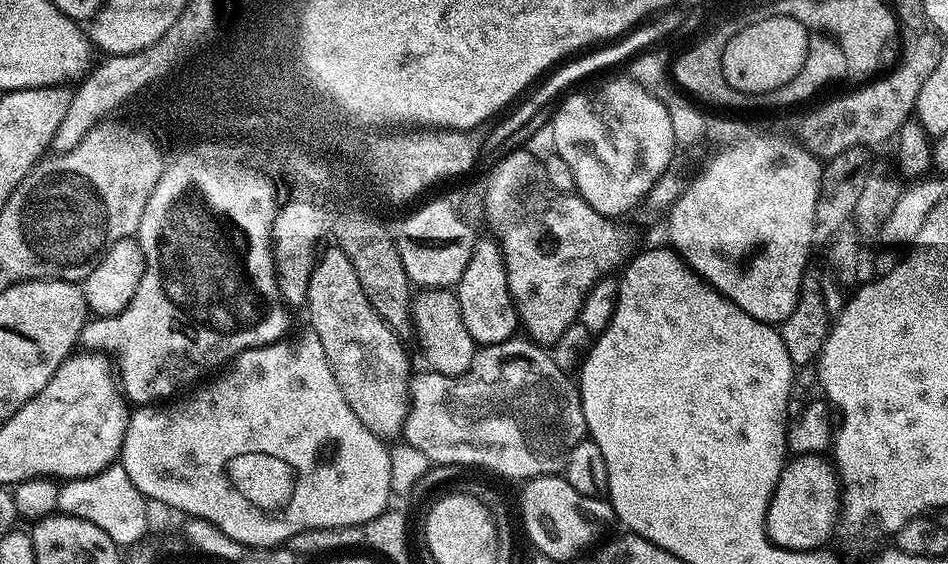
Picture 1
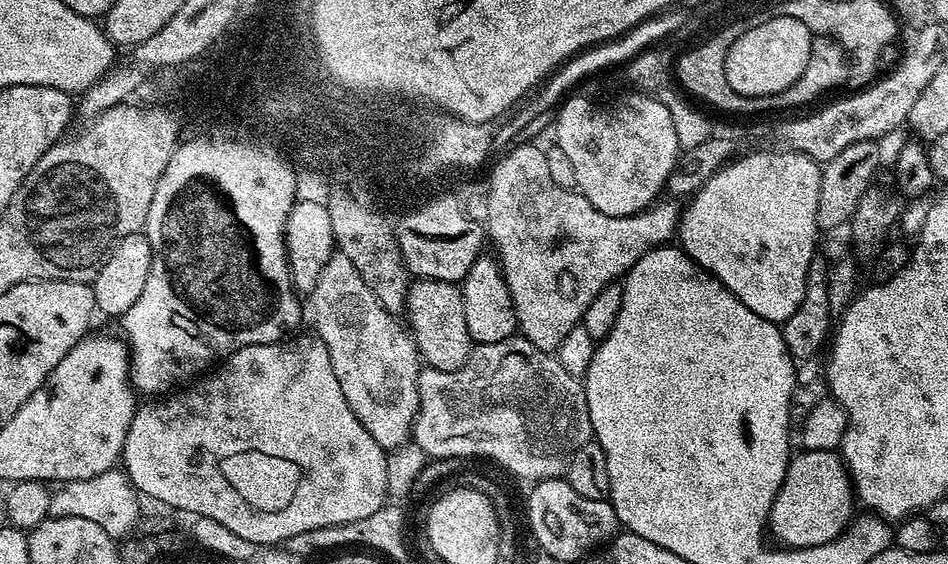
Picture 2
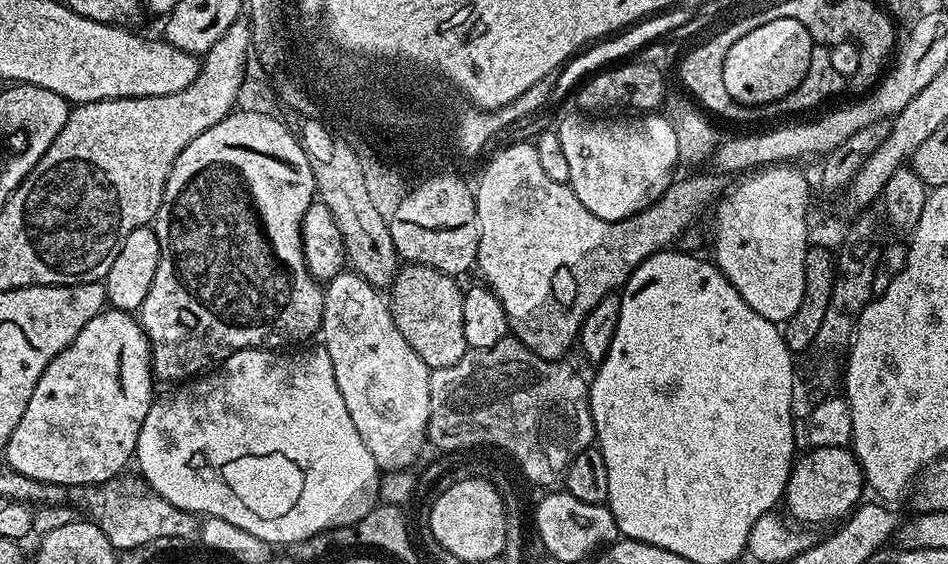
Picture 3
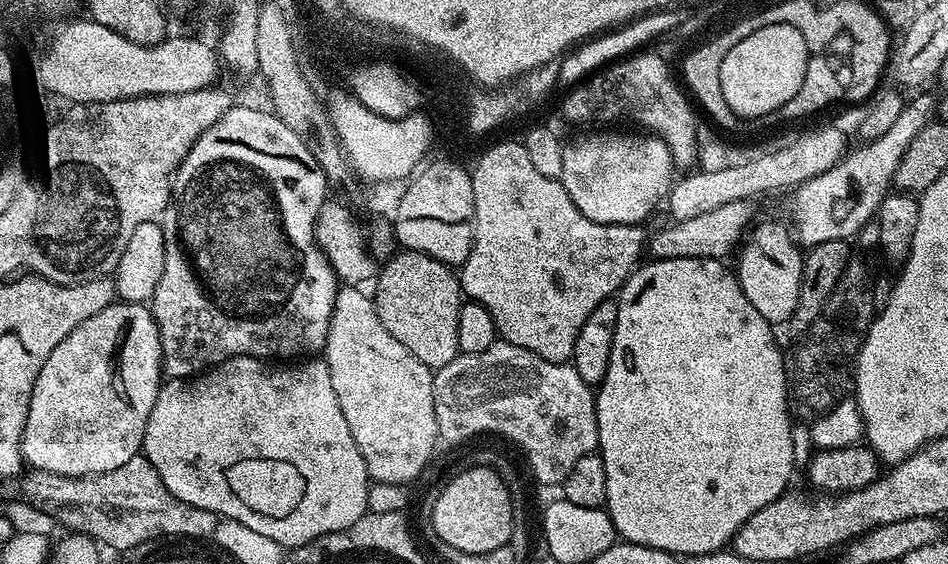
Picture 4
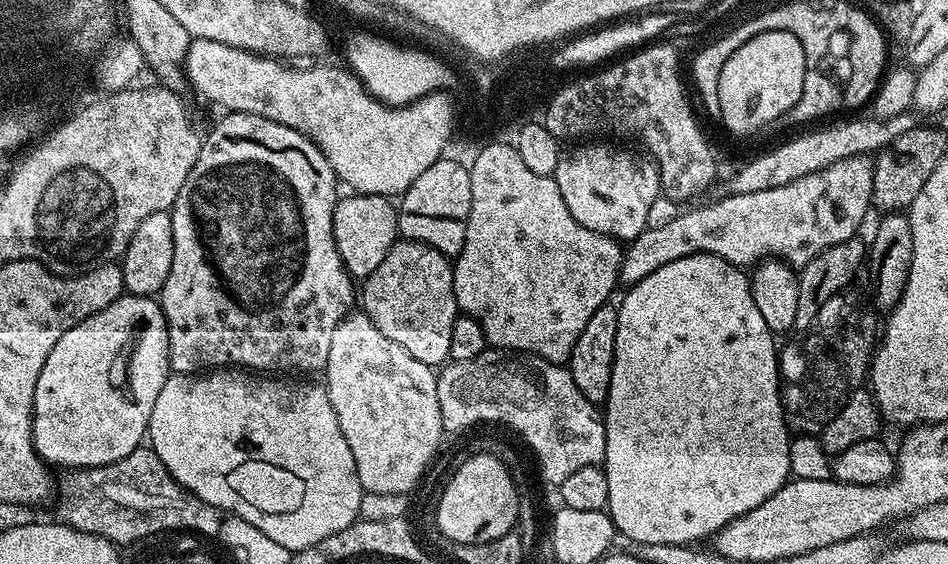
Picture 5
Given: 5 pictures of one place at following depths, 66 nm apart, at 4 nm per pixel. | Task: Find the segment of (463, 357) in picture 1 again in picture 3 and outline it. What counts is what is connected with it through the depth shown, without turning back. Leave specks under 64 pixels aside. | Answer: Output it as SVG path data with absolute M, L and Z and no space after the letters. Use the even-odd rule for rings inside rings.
M405 263L392 280L386 299L392 310L394 326L410 342L414 354L426 362L428 369L454 366L469 351L462 327L464 288L454 276L447 276L430 266Z

